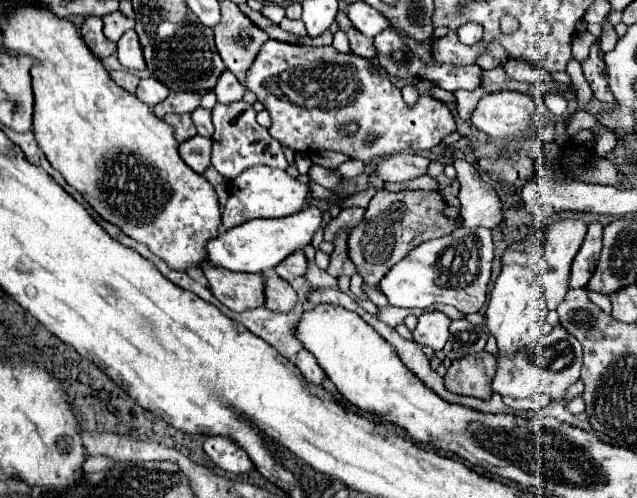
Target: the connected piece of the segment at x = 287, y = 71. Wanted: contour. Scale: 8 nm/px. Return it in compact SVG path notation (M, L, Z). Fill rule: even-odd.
M271 38L271 40L267 40L267 42L261 46L261 50L259 50L255 62L253 62L253 66L249 68L249 74L247 74L247 88L249 88L251 92L257 94L259 102L261 102L261 104L265 106L265 110L269 110L269 114L271 114L271 128L269 128L269 134L271 134L275 140L279 140L281 144L293 148L295 152L333 150L333 152L343 152L343 154L347 154L349 158L357 158L357 160L361 160L361 162L365 162L365 164L375 164L375 160L379 160L379 158L383 158L383 156L389 156L389 154L395 154L395 152L403 152L405 148L411 150L411 152L427 152L427 150L431 150L433 146L437 146L437 144L441 142L443 136L455 132L455 120L453 120L453 116L449 114L447 104L443 104L441 100L433 98L433 96L425 96L425 94L419 96L419 100L417 100L415 104L407 104L407 102L403 100L403 96L401 96L401 90L399 90L379 68L375 68L373 62L369 62L367 58L361 58L361 56L357 56L357 54L353 54L353 52L341 54L341 52L337 52L333 46L319 46L319 48L317 48L317 46L307 46L307 44L273 42L273 38ZM349 122L357 122L357 132L355 132L355 134L349 134L349 132L345 130L345 126L349 126ZM367 138L373 138L373 142L367 144Z

